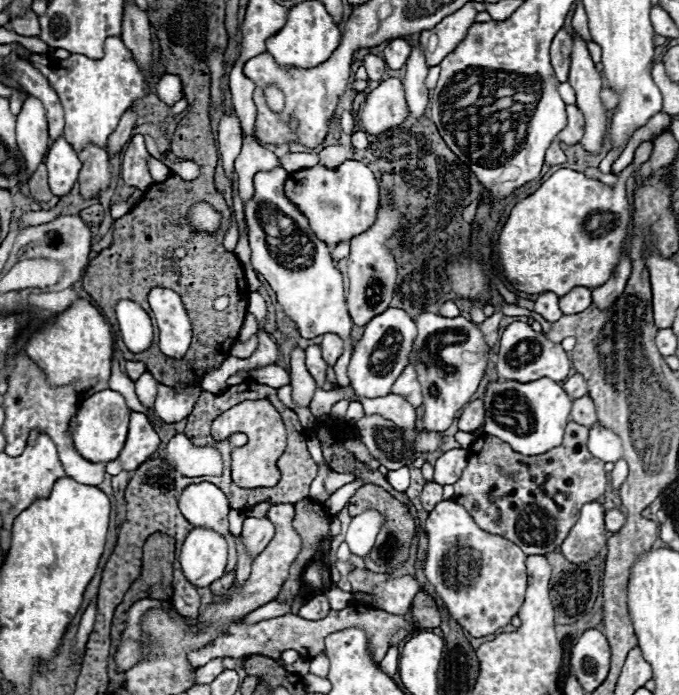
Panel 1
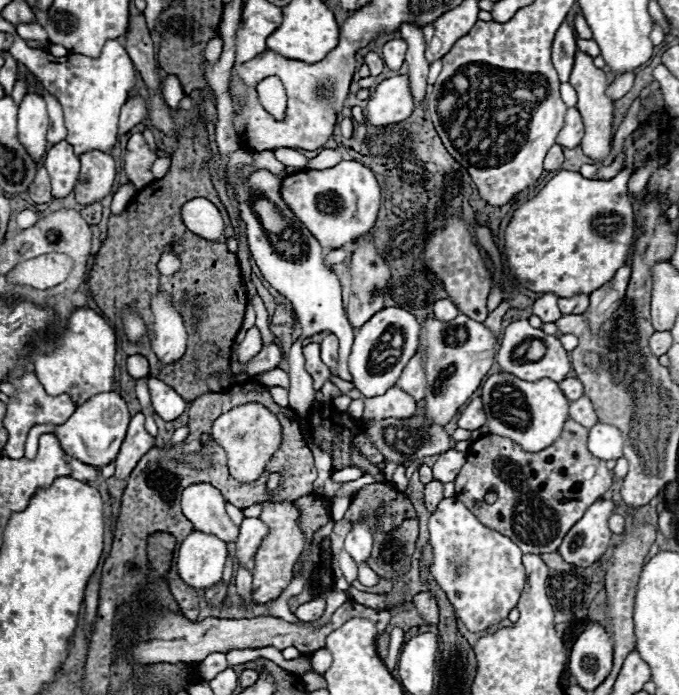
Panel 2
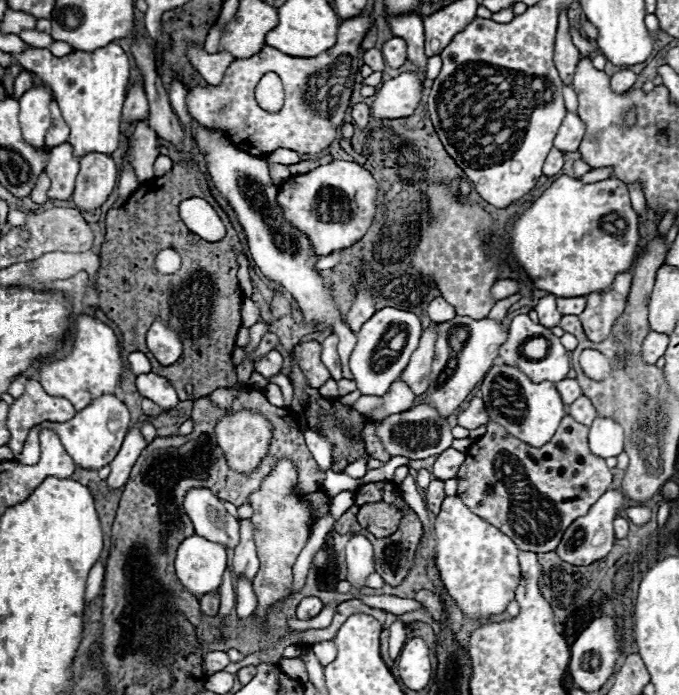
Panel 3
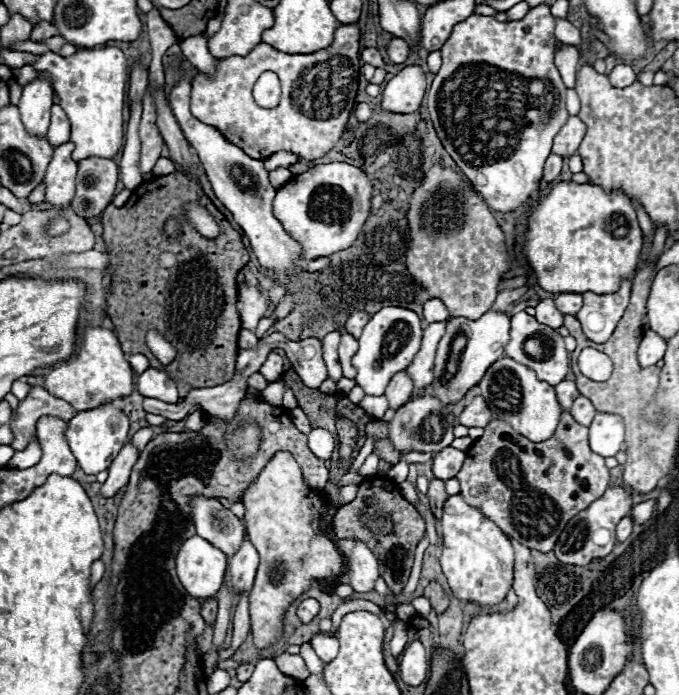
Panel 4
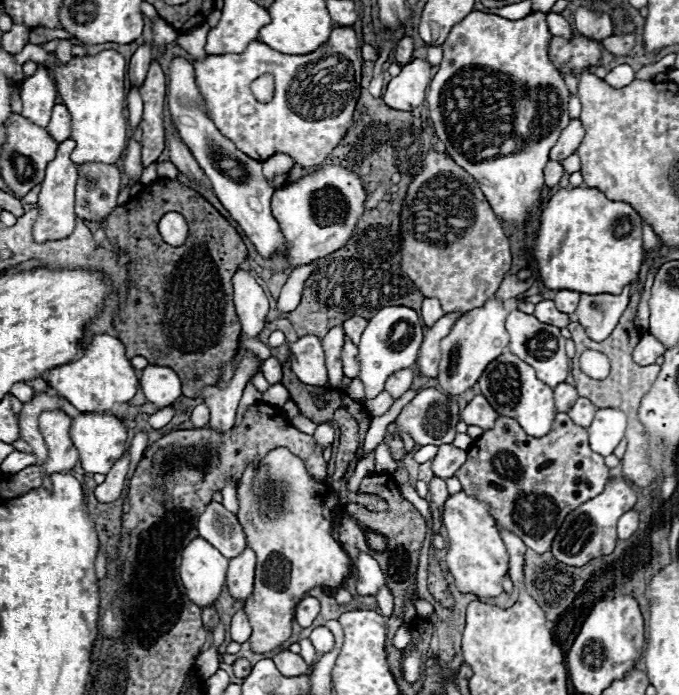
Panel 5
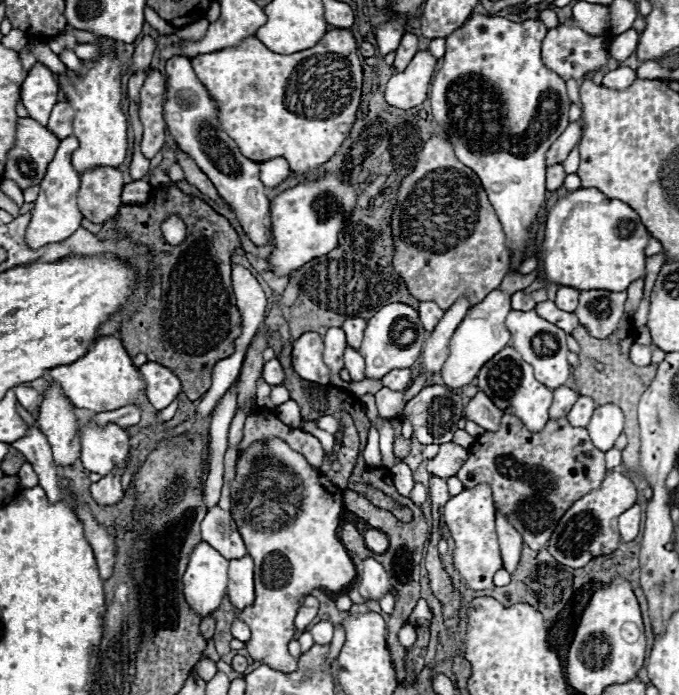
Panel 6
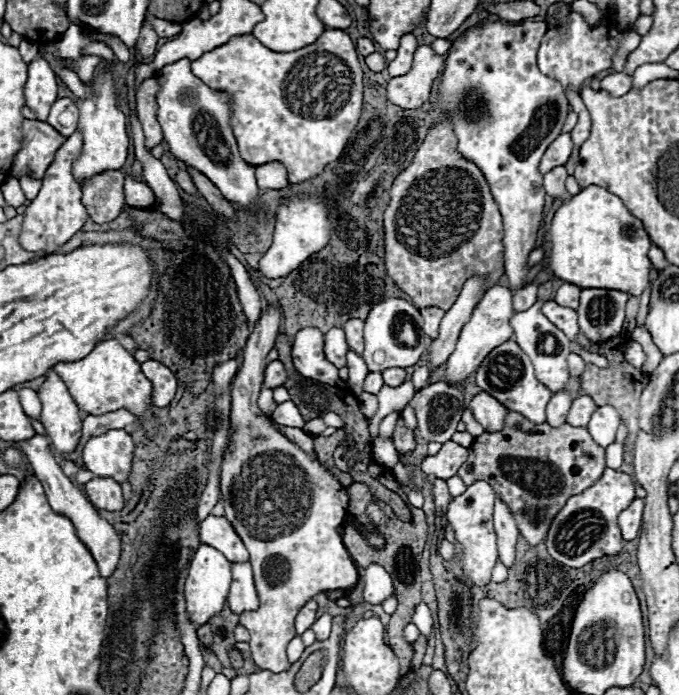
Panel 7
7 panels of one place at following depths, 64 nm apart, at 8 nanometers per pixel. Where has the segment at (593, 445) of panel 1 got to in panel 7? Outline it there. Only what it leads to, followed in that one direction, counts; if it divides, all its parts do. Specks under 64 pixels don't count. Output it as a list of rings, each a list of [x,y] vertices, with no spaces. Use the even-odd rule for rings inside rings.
[[[600,406],[592,414],[592,420],[586,428],[588,428],[588,432],[592,434],[592,438],[598,446],[608,448],[614,442],[614,436],[616,436],[620,422],[622,422],[620,414],[616,412],[614,406]]]

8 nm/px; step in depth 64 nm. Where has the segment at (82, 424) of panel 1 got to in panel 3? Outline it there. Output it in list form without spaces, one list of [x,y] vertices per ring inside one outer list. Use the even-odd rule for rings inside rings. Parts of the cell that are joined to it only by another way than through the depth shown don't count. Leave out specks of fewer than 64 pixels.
[[[104,394],[96,400],[92,400],[86,408],[78,410],[76,416],[64,424],[58,424],[58,422],[44,422],[44,424],[38,424],[30,430],[28,434],[28,440],[24,444],[24,450],[20,456],[16,456],[16,460],[24,465],[34,465],[40,458],[40,449],[38,448],[38,432],[44,430],[44,428],[50,428],[54,432],[58,432],[64,448],[68,450],[68,454],[72,456],[72,460],[86,468],[86,470],[100,470],[104,466],[108,466],[114,456],[118,454],[120,446],[122,446],[122,440],[130,428],[130,414],[128,414],[128,408],[122,400],[118,400],[114,394]]]

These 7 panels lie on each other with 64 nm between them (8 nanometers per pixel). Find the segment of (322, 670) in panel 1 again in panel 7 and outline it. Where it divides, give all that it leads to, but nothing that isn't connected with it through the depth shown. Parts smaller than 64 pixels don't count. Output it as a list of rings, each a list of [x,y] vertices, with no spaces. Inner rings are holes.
[[[322,614],[312,624],[312,630],[316,634],[316,640],[328,640],[330,638],[330,630],[332,630],[332,616],[330,614]]]

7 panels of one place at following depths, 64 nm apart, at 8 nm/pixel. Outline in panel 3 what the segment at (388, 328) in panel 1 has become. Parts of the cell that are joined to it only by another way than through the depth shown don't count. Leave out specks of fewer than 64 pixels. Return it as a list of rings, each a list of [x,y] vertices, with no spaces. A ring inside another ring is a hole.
[[[390,306],[378,310],[356,334],[358,342],[354,346],[354,352],[350,354],[350,370],[354,374],[354,382],[356,382],[358,390],[366,396],[386,394],[390,384],[404,372],[404,368],[410,360],[410,354],[418,348],[420,334],[422,334],[420,320],[412,312],[404,312],[404,310],[390,308]],[[398,334],[404,334],[404,344],[402,344],[402,348],[396,350],[396,346],[392,342]]]

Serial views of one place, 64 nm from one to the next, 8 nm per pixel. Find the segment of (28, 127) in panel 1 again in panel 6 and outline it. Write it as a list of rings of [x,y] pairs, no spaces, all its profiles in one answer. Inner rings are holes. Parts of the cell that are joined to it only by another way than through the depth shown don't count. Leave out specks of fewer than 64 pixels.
[[[36,62],[36,66],[28,72],[22,84],[20,96],[22,96],[22,104],[28,110],[28,118],[46,126],[50,110],[56,104],[58,82],[54,80],[54,74],[44,64]]]

